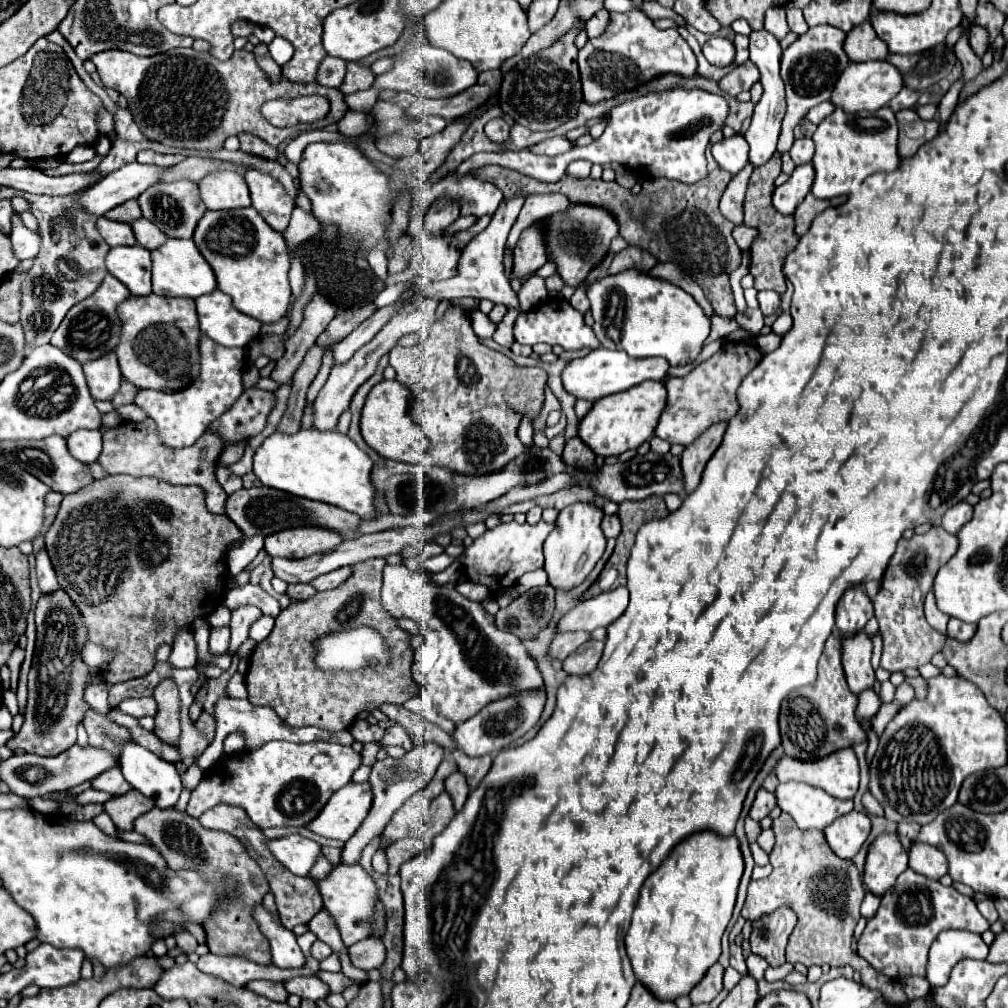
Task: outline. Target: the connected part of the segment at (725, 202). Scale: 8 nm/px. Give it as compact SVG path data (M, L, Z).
M748 164L742 172L738 172L730 180L730 184L720 200L722 214L726 218L730 218L730 222L734 222L734 224L742 224L742 204L744 204L744 194L746 194L750 174L752 174L752 164Z

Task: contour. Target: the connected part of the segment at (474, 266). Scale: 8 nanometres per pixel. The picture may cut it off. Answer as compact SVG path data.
M516 196L516 198L504 198L500 208L494 212L494 218L490 222L490 226L480 232L460 254L460 260L458 260L458 274L454 278L448 278L448 280L442 280L442 282L432 282L428 284L424 290L432 296L432 298L438 298L438 300L456 300L456 298L464 298L464 296L470 296L470 298L488 298L492 300L494 304L504 304L506 308L516 308L520 310L520 302L518 302L518 294L512 290L510 286L510 278L506 276L504 272L504 244L506 244L506 238L510 234L510 228L512 224L516 222L518 218L518 212L524 204L524 198L522 196Z

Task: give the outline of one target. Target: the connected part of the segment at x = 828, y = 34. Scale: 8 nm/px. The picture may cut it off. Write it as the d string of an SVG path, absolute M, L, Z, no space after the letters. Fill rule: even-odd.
M816 26L810 28L806 34L798 36L784 52L782 52L782 62L780 62L780 76L786 86L786 116L782 122L782 132L780 132L780 142L778 150L788 152L792 142L794 142L794 126L800 124L804 114L820 104L830 100L830 94L834 90L834 84L842 70L848 66L848 56L842 50L846 34L834 26Z

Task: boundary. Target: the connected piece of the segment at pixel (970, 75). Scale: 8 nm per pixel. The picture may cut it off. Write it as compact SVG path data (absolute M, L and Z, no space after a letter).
M964 34L964 36L956 42L954 52L956 52L956 56L958 56L960 64L962 64L962 80L964 80L964 84L970 82L970 80L974 80L974 78L980 74L980 70L982 70L982 62L980 62L980 58L970 50L968 34Z

